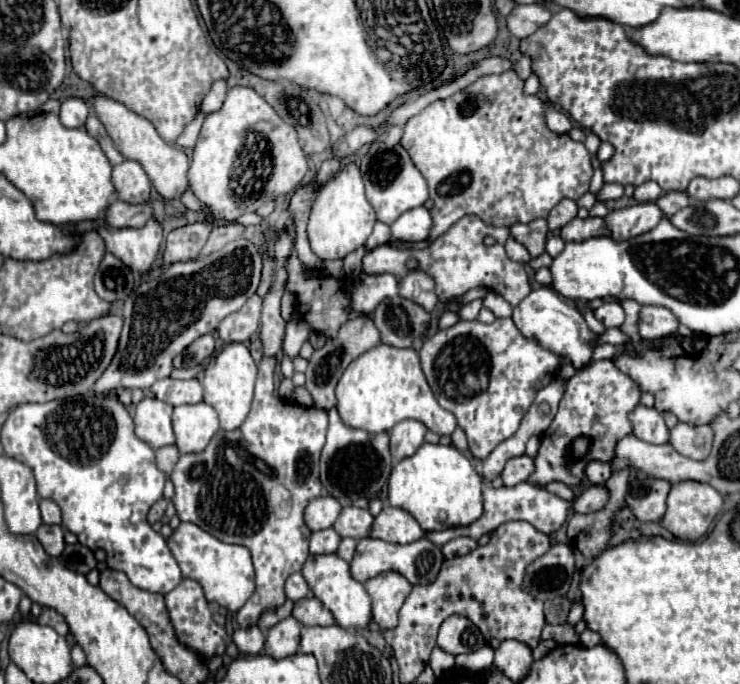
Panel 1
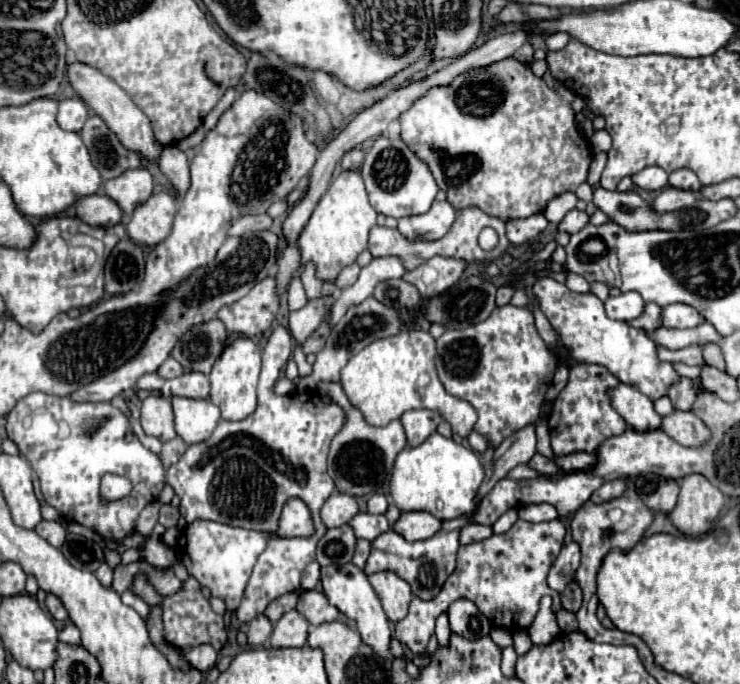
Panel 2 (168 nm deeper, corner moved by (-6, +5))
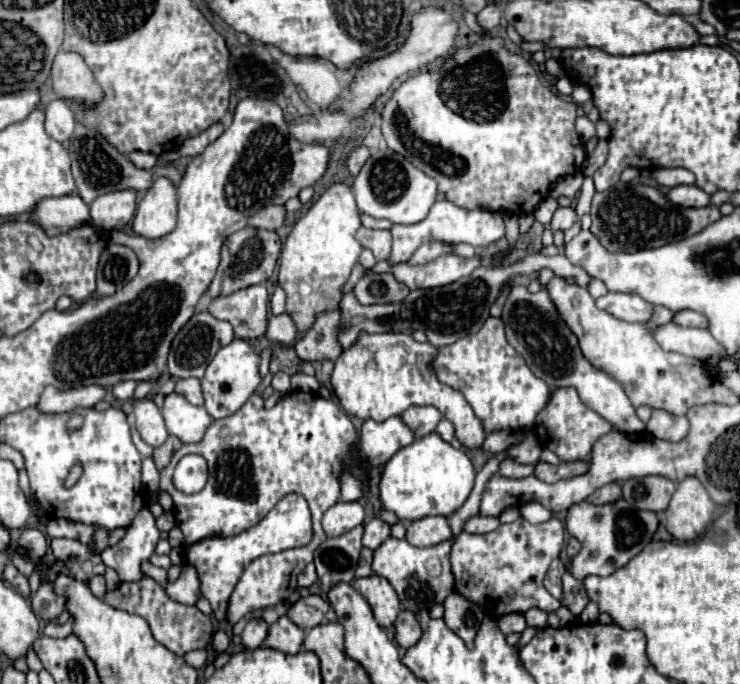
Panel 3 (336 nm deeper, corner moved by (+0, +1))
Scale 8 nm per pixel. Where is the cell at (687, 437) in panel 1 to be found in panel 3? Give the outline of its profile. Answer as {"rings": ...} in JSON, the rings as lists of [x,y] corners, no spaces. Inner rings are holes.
{"rings":[[[653,410],[651,420],[647,422],[647,432],[661,440],[679,442],[689,434],[689,420],[687,416],[673,416],[665,410]]]}

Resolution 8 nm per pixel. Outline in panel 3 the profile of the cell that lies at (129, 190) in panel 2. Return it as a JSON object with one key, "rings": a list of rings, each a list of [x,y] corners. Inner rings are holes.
{"rings":[[[115,190],[107,192],[91,202],[91,226],[99,232],[119,230],[131,222],[137,206],[137,190]]]}

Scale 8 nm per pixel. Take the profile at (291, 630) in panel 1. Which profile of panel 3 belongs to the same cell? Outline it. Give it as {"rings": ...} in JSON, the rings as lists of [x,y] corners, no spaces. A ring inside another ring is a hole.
{"rings":[[[281,616],[277,622],[269,626],[269,636],[265,640],[267,648],[275,648],[287,654],[297,654],[303,644],[305,632],[295,626],[287,616]]]}

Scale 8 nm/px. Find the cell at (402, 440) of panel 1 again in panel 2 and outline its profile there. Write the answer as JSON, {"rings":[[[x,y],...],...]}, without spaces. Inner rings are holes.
{"rings":[[[409,410],[401,416],[405,434],[407,434],[407,442],[409,446],[419,446],[421,442],[425,442],[441,424],[441,414],[435,410]]]}

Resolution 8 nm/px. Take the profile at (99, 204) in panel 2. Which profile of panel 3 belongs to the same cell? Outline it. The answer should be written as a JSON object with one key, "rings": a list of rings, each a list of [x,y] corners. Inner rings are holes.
{"rings":[[[79,194],[43,200],[43,204],[35,208],[35,218],[33,218],[33,222],[43,226],[43,230],[49,236],[57,236],[71,228],[79,228],[89,220],[91,220],[89,206],[83,202]]]}

